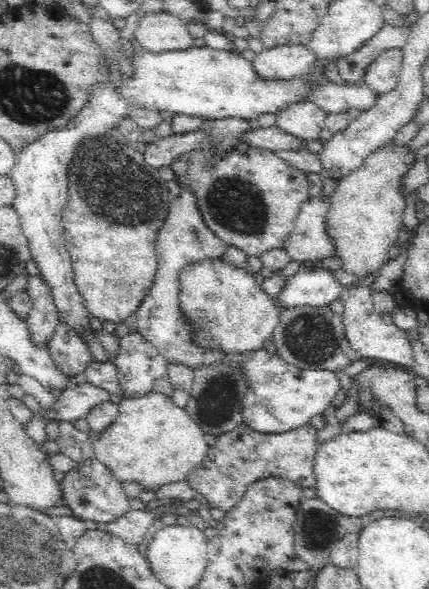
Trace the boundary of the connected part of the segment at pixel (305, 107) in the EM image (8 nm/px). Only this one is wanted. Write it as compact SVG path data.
M298 100L275 113L274 125L283 134L301 141L317 140L321 129L325 127L326 114L324 110L313 106L311 102Z

